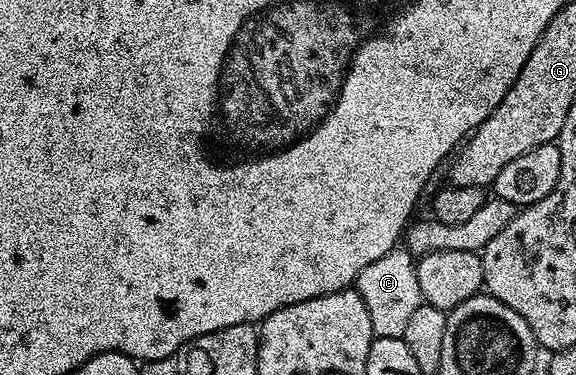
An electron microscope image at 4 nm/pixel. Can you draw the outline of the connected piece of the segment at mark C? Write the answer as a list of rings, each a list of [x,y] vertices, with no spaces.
[[[397,247],[390,250],[382,259],[374,259],[356,276],[354,288],[362,295],[362,303],[366,303],[366,311],[370,311],[370,327],[376,337],[403,337],[406,322],[412,318],[413,312],[424,300],[422,291],[418,291],[417,258],[407,249]]]

